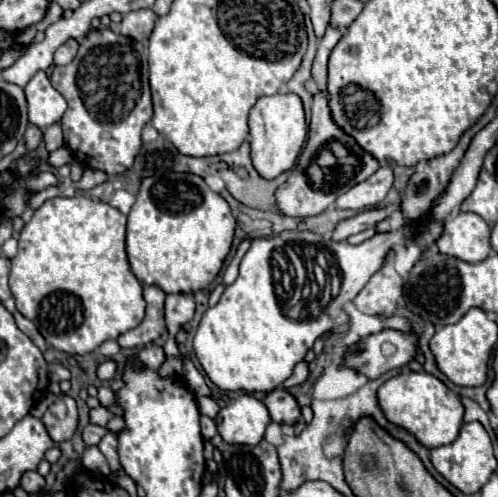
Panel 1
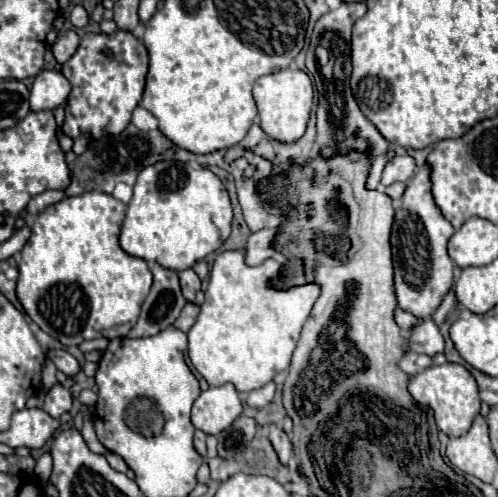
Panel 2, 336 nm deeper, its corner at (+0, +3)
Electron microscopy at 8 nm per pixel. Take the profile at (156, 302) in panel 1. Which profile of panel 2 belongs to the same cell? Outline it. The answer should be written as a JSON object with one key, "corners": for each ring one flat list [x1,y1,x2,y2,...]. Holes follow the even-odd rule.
{"corners":[[150,262,150,272,154,276,154,284,142,304,136,326,128,332,128,338,144,338,162,332,164,328,174,324,174,320,180,316,182,306,186,304,176,272,166,270,156,262]]}

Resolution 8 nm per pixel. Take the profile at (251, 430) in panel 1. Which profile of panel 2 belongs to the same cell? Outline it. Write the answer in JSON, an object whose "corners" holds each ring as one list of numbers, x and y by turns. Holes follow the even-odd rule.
{"corners":[[232,384,208,388,192,406,192,424,206,432,218,436,242,414,242,400]]}

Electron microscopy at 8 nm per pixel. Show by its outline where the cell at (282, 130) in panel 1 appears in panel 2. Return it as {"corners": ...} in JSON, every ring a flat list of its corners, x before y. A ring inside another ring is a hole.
{"corners":[[286,68,286,70,278,70,278,72,262,76,254,84,254,100,258,106,260,128,274,140,280,140,286,144,296,142,306,132,306,124,312,110,312,98,314,98,312,82,308,74,302,70]]}

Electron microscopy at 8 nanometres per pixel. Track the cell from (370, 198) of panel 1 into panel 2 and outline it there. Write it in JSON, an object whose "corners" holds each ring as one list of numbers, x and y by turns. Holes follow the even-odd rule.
{"corners":[[394,156,392,160,388,160,384,172,382,172,382,186,390,186,394,182,408,182,412,178,412,174,416,172,416,164,414,158,410,156]]}

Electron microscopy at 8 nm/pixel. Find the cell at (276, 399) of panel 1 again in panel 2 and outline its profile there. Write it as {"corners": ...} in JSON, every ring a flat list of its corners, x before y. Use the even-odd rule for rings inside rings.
{"corners":[[270,424,270,442,272,442,274,450,278,452,282,464,288,464,294,456,294,446,292,446,290,438,286,436,286,432,282,428,278,428,276,424]]}

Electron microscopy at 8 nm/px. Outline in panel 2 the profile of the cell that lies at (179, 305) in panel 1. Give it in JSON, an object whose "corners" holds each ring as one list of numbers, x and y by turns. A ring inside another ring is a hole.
{"corners":[[192,268,182,270,180,272,180,286,182,286,182,294,188,302,192,302,196,298,196,292,200,290,200,278,196,276,196,272]]}

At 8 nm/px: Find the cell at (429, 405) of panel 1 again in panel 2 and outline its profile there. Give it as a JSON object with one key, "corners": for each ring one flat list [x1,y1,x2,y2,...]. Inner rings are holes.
{"corners":[[446,362,442,366,430,366,430,368,422,370,420,374,410,378,408,392,412,394,412,398,416,402,426,404,434,410,434,420,436,420,438,428,444,434,448,434,450,438,462,436,464,432,468,432,474,416,480,412,480,396,478,396,476,382,474,382,472,374,460,364]]}

